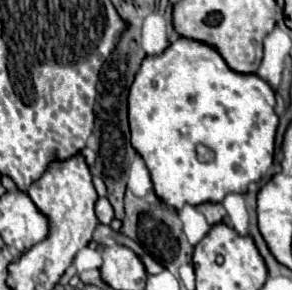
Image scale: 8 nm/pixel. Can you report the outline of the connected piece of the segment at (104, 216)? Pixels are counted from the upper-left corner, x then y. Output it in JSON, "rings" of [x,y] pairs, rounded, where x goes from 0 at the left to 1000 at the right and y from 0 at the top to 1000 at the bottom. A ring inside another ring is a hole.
{"rings":[[[339,679],[325,693],[325,734],[346,769],[360,769],[360,776],[380,769],[380,755],[387,755],[387,714],[380,714],[380,700],[373,700],[366,679]]]}

